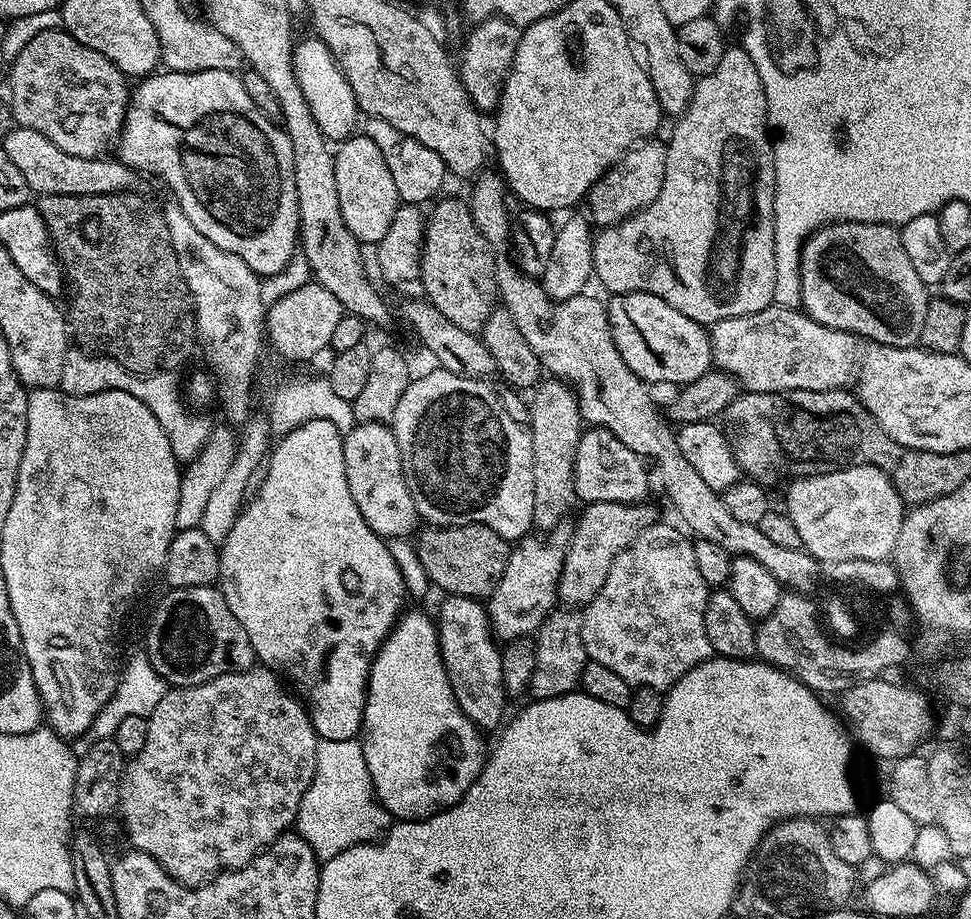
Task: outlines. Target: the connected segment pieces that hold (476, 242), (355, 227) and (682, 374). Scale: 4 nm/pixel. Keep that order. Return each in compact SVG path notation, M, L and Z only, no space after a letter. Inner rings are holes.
M437 199L431 205L432 213L427 213L424 225L424 245L420 251L424 296L434 307L442 310L454 326L479 333L498 304L498 260L492 257L493 245L478 230L471 207L465 201L463 204L460 200L444 199Z
M353 134L339 141L334 155L334 182L338 186L342 222L346 222L346 230L350 230L361 245L374 246L390 230L390 222L394 222L394 214L402 203L398 190L394 190L394 178L378 146L366 135Z
M621 292L611 299L606 307L614 346L618 346L622 362L645 384L674 382L683 386L713 367L712 338L705 325L678 314L670 302L649 292Z

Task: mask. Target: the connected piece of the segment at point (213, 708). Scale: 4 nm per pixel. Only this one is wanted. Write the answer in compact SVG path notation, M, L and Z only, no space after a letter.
M253 666L245 672L227 672L210 682L202 682L193 688L169 687L164 693L162 702L154 706L154 710L147 717L146 746L138 750L136 756L131 757L124 765L124 772L120 775L120 807L119 815L124 815L124 832L133 849L145 852L154 858L170 874L172 880L190 888L213 880L221 872L232 872L236 868L246 866L264 849L296 823L298 806L302 806L302 798L314 778L316 769L316 746L318 737L312 720L308 716L307 707L299 704L286 689L280 685L281 677L271 668Z

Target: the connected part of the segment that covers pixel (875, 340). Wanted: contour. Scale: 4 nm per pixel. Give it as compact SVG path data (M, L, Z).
M837 220L834 224L825 224L823 228L812 233L804 241L800 250L800 304L803 311L807 312L811 320L816 320L822 326L851 332L857 338L863 338L873 345L885 344L891 348L915 348L920 344L920 335L922 334L922 322L926 322L926 310L930 299L929 285L918 278L918 273L914 271L914 262L906 255L906 250L902 246L900 237L900 228L891 224L875 224L874 222L854 222L853 220Z

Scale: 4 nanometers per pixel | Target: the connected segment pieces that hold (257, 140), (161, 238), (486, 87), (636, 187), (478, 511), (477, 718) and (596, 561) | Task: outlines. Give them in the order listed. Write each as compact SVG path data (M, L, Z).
M167 70L157 71L149 74L139 81L140 84L131 89L128 102L128 113L124 119L124 129L120 132L120 139L116 141L114 149L115 155L131 168L136 169L141 174L153 172L156 176L161 176L168 183L168 188L173 192L175 203L182 206L186 218L194 222L194 227L201 234L206 234L214 246L226 250L230 254L238 254L250 270L254 270L256 275L265 278L278 274L280 270L291 260L291 256L298 251L298 237L300 234L300 199L296 193L296 167L294 166L294 150L292 143L283 127L277 126L273 120L246 94L246 86L243 79L236 72L226 70L204 70L202 72L169 72Z
M139 191L115 192L114 194L102 194L101 196L40 196L38 207L42 214L42 222L46 222L48 239L56 252L56 258L60 261L60 267L64 269L67 287L70 295L67 297L66 316L70 321L73 333L84 336L89 349L97 353L109 356L114 362L126 366L126 370L136 372L139 376L150 376L154 372L172 372L179 364L184 364L192 356L192 351L197 351L198 337L196 335L196 311L192 305L192 295L186 286L186 278L182 278L182 270L178 270L178 258L174 254L174 246L170 242L170 230L164 221L164 213L159 207L155 208L144 196L139 196Z
M488 16L471 25L472 33L464 40L464 49L458 56L460 84L472 99L472 105L481 113L492 114L500 106L502 90L512 69L514 54L520 41L520 27L501 16Z
M649 138L631 148L612 165L600 181L588 191L586 216L597 229L611 228L620 224L627 216L642 212L646 205L658 198L658 190L662 190L662 182L666 178L667 143L660 138Z
M435 371L417 380L415 377L409 383L390 421L402 458L406 486L410 486L410 498L414 498L421 521L438 528L485 524L503 540L525 539L533 531L534 518L534 442L525 401L520 401L511 387L496 389L484 378Z
M448 596L445 601L440 608L440 617L437 615L434 623L440 639L442 662L454 690L454 698L462 714L470 718L474 727L481 730L499 729L505 719L506 701L500 657L502 648L488 626L487 607L481 601L465 596Z
M594 502L584 504L579 512L576 528L574 524L564 550L564 565L560 574L558 600L564 606L589 604L598 594L598 590L602 590L606 574L610 574L610 566L614 566L614 558L618 558L618 554L622 554L622 550L626 550L634 542L634 538L638 538L638 534L658 522L652 502Z

